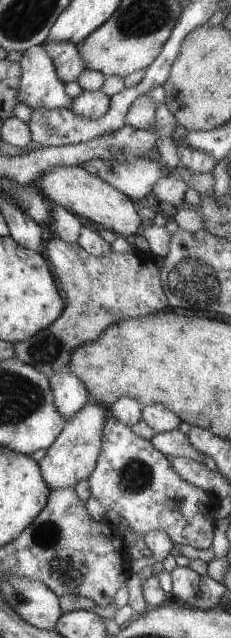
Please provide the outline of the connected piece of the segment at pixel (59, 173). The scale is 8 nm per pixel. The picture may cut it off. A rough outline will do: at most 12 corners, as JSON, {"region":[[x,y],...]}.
{"region":[[83,166],[35,179],[53,206],[132,240],[132,199]]}

